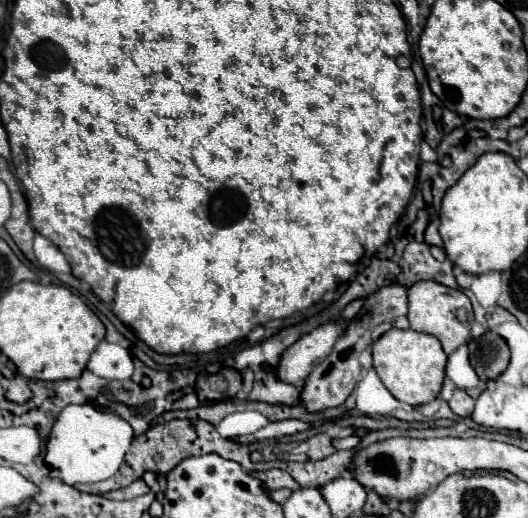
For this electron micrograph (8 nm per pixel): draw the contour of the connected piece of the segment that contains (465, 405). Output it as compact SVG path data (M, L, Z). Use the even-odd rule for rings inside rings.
M454 390L454 396L448 404L456 416L470 416L474 412L474 400L464 390Z

